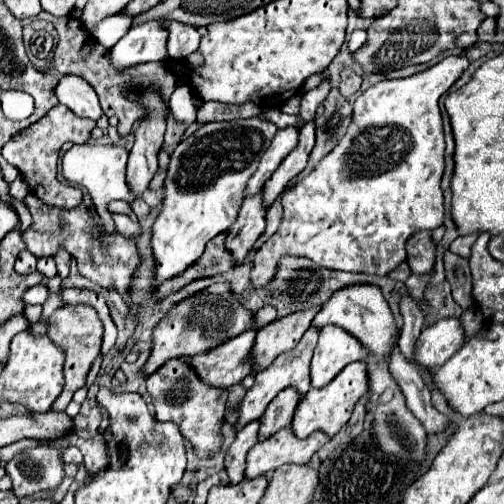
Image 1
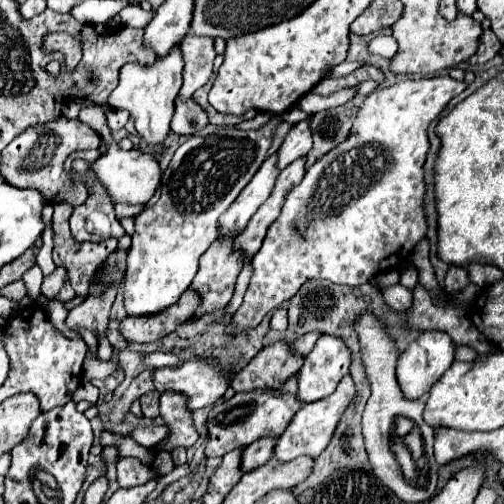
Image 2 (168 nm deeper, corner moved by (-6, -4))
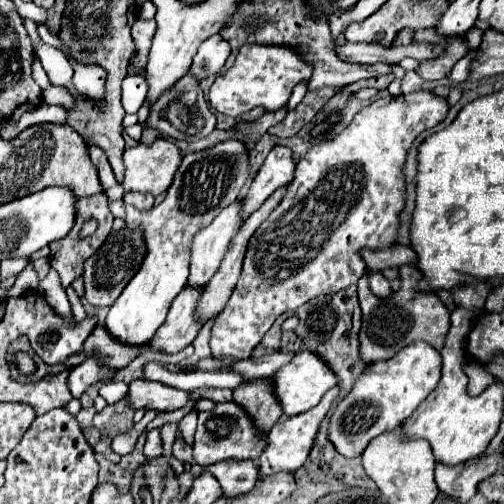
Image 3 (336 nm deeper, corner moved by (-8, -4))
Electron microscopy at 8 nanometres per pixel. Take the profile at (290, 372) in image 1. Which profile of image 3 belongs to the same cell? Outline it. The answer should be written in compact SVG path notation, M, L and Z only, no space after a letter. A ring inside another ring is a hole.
M234 401L214 405L212 411L198 413L198 429L196 429L196 441L192 447L192 455L194 455L194 463L200 467L208 467L208 465L214 465L218 461L226 461L226 459L256 461L256 457L260 457L264 445L266 445L266 439L256 441L256 429L250 421L250 417Z

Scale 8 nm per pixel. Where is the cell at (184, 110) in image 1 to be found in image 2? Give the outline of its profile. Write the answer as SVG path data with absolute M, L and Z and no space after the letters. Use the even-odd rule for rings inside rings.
M186 35L180 43L184 65L184 85L180 89L180 99L190 99L196 89L206 85L212 75L212 61L216 57L210 37Z

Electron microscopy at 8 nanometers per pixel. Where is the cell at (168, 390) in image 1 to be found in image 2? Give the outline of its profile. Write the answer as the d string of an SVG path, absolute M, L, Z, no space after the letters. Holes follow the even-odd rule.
M164 391L160 395L160 415L170 429L170 451L176 447L192 447L198 441L198 431L192 421L192 413L186 405L186 395Z

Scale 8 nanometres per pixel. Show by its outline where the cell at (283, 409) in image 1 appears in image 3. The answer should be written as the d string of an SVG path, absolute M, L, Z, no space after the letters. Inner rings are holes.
M224 461L220 465L212 465L206 471L210 471L222 487L222 497L234 499L238 495L248 493L256 481L256 465L252 461Z

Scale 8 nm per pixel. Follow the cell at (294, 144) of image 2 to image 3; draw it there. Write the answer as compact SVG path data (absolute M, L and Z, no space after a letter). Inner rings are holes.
M276 145L270 151L270 155L266 157L260 171L256 173L256 177L242 201L242 211L240 211L242 221L246 221L276 189L280 189L280 187L288 185L288 181L292 181L294 167L296 167L296 161L292 159L292 153L288 153L288 149L284 149L282 145Z

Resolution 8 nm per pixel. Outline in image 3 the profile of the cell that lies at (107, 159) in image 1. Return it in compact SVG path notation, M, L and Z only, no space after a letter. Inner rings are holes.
M156 139L150 145L138 143L124 151L126 191L142 191L158 197L172 185L172 177L182 165L182 153L170 139Z

